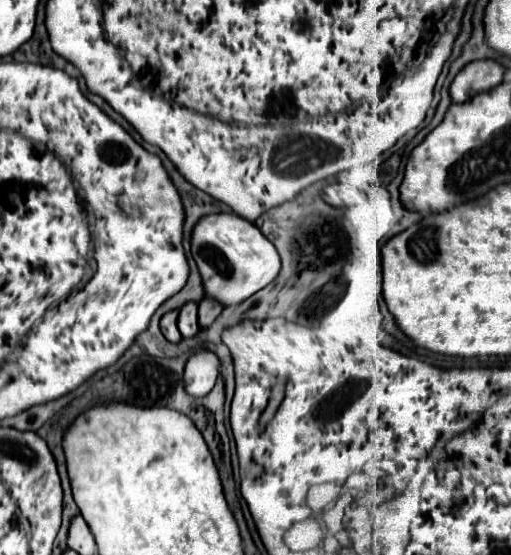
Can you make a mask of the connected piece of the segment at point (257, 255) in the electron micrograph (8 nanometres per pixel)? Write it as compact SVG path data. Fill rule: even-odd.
M236 213L204 215L190 237L192 257L200 269L206 297L222 305L236 305L252 297L256 291L272 283L280 271L280 255L276 247L260 233L260 229Z

